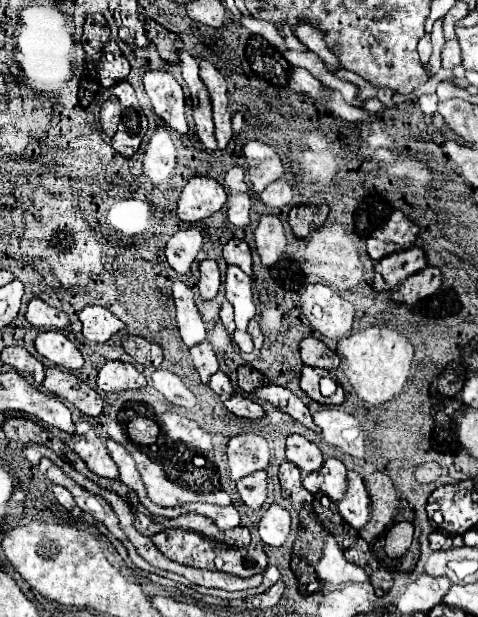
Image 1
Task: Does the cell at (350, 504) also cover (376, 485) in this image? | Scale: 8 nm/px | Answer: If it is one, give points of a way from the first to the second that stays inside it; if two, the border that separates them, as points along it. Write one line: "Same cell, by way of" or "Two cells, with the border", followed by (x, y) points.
Two cells, with the border (357, 531), (360, 531), (360, 528), (363, 528), (368, 523), (368, 520), (370, 520), (371, 504), (370, 496), (368, 496), (366, 486)

